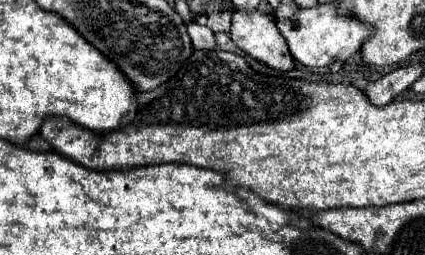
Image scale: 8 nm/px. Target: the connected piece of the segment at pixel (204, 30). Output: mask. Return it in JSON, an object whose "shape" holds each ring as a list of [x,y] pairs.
{"shape":[[[187,24],[187,34],[189,34],[195,50],[213,50],[215,48],[215,36],[207,26]]]}

